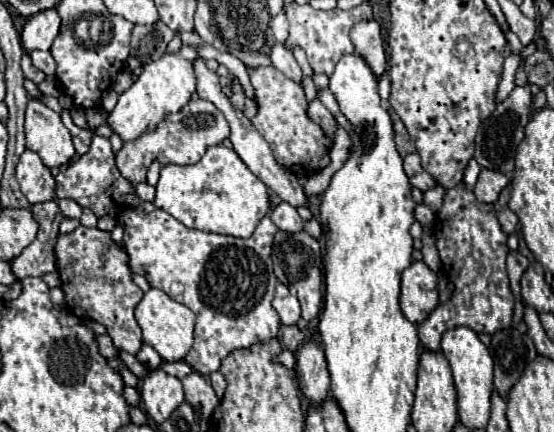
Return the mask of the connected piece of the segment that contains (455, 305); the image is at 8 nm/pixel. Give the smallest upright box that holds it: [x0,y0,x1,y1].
[418,184,514,352]

